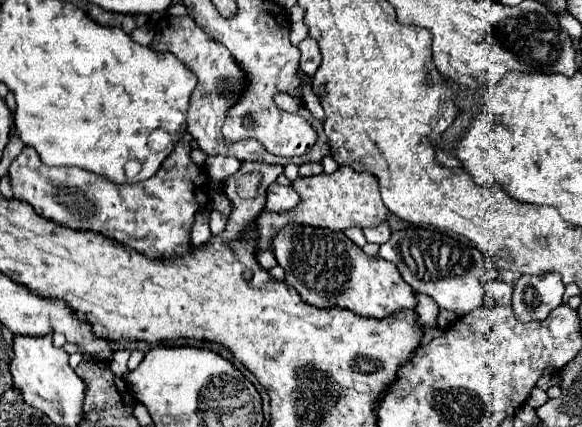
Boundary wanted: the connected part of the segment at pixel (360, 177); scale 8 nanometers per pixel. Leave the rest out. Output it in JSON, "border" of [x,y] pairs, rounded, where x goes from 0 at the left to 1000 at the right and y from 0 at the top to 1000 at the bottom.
{"border":[[[584,391],[581,400],[560,410],[540,410],[540,415],[512,415],[502,438],[515,457],[515,475],[502,499],[457,499],[450,494],[443,508],[443,550],[447,569],[440,583],[460,583],[467,569],[467,555],[474,541],[481,541],[491,522],[515,522],[515,527],[540,527],[540,532],[557,532],[570,541],[595,541],[598,532],[649,532],[667,518],[670,494],[653,466],[653,433],[639,405],[612,405],[608,396]]]}

